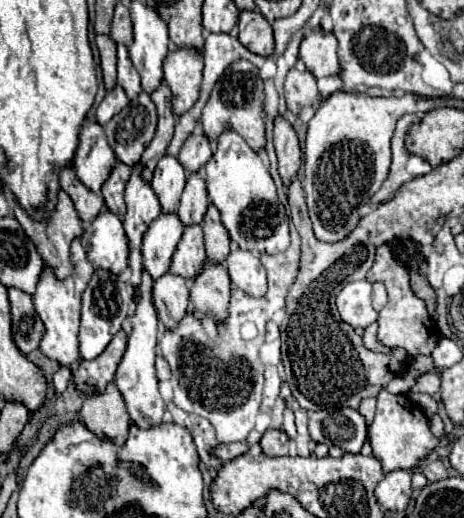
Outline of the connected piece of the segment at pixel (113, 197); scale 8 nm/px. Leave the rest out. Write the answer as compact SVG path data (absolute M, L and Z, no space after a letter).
M117 161L117 165L113 167L109 179L101 187L101 193L105 197L107 209L111 209L117 215L123 215L127 211L123 193L125 193L125 183L129 181L129 175L131 175L131 167L121 163L121 161Z

